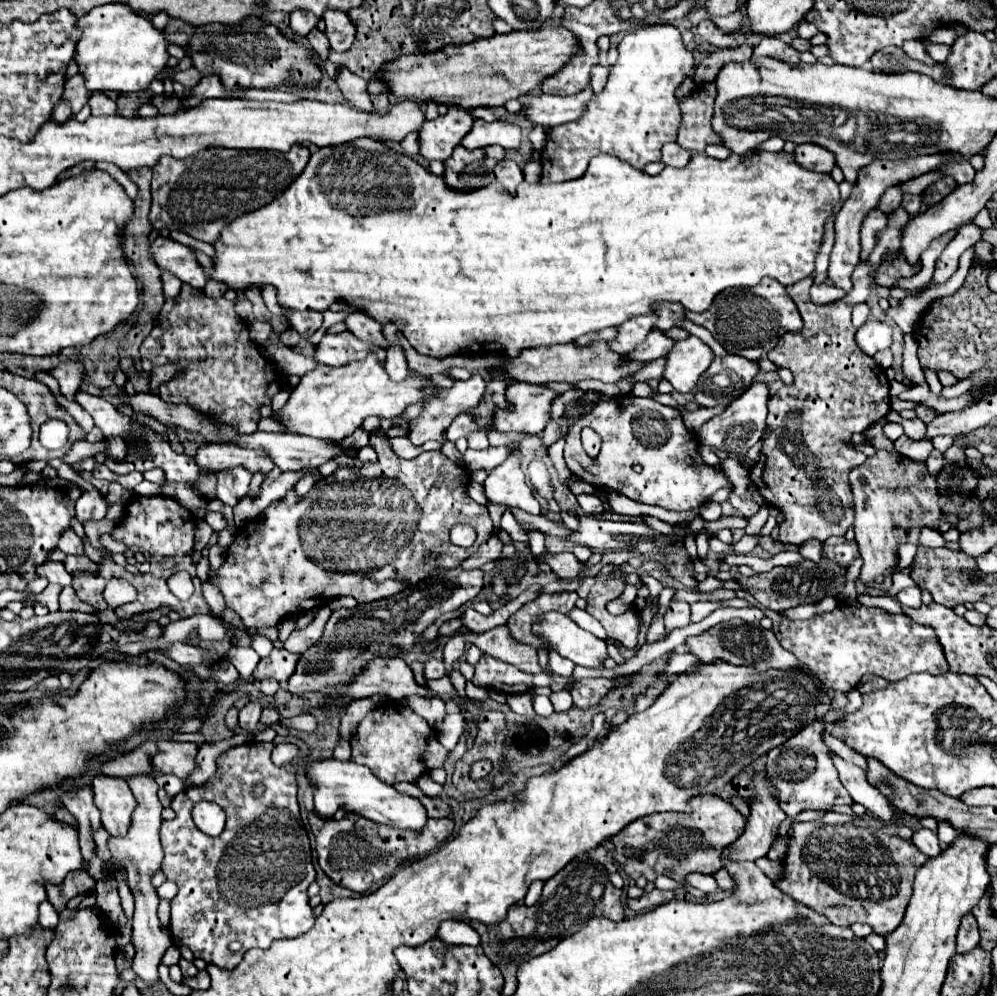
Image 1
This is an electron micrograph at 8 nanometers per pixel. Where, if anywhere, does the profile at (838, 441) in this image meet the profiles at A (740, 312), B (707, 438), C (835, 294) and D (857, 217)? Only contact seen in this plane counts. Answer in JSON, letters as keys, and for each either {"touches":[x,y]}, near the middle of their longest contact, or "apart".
{"A":{"touches":[789,331]},"B":{"touches":[767,412]},"C":{"touches":[820,303]},"D":{"touches":[850,277]}}

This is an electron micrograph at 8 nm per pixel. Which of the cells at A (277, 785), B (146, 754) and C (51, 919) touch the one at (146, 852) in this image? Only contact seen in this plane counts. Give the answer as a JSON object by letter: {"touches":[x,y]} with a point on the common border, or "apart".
{"A":{"touches":[161,844]},"B":{"touches":[141,775]},"C":"apart"}

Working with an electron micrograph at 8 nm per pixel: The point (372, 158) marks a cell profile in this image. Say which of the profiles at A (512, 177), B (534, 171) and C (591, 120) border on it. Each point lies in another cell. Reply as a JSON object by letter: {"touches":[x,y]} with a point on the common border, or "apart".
{"A":{"touches":[507,189]},"B":{"touches":[530,182]},"C":{"touches":[588,165]}}

